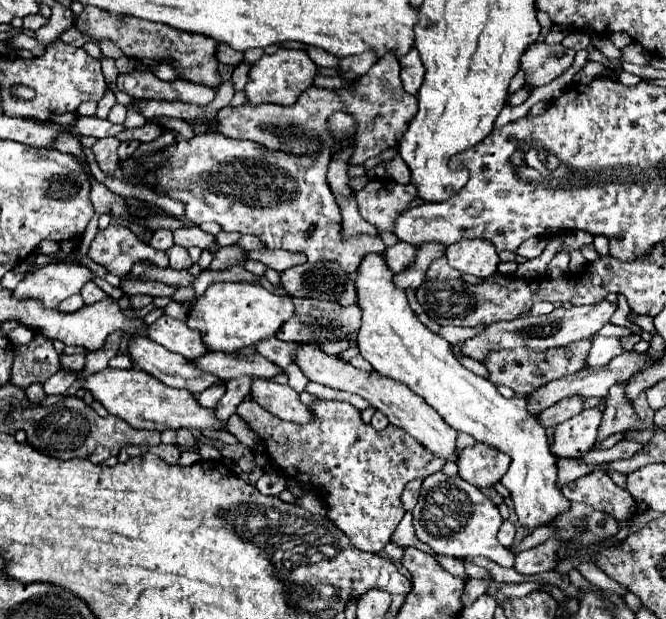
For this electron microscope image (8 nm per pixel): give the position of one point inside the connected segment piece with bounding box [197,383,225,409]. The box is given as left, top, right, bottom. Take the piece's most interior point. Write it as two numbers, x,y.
208,398

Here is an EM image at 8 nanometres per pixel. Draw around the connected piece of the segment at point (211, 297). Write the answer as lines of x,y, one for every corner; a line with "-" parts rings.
213,283
189,311
187,325
201,331
209,351
239,353
243,347
273,337
293,315
291,297
279,297
257,283

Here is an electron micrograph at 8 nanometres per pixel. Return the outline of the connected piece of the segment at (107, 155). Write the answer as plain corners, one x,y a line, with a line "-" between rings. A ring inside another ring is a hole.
103,137
99,139
95,145
93,145
93,153
95,153
95,159
99,163
99,167
107,173
107,175
113,175
115,169
117,169
117,147
119,147
119,139
117,137

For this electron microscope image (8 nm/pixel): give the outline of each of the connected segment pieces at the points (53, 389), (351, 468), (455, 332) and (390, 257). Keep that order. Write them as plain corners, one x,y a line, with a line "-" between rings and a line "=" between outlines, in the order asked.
59,369
55,375
51,375
47,381
45,381
45,393
47,395
57,395
57,393
65,393
71,383
77,379
77,371
65,371
65,369
=
243,401
237,407
237,415
241,415
265,441
267,453
277,469
295,475
307,489
308,485
323,488
325,496
322,498
329,509
327,517
357,549
379,553
405,515
403,505
399,503
403,487
415,477
437,473
445,461
431,455
395,425
389,425
381,433
371,425
365,425
359,411
349,403
319,401
311,405
311,411
315,421
297,425
271,415
255,401
=
477,325
477,327
443,327
439,331
439,335
443,335
445,339
449,339
449,343
459,343
459,341
473,339
483,329
485,329
485,325
=
399,241
395,247
385,249
383,255
385,255
385,261
391,263
391,271
401,273
401,271
407,269
407,265
415,259
415,255
417,255
417,247

